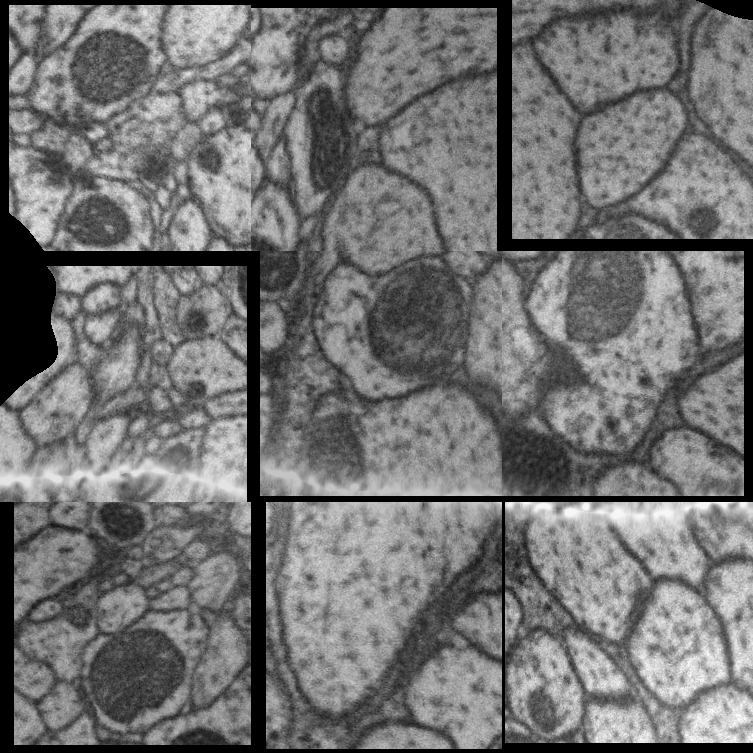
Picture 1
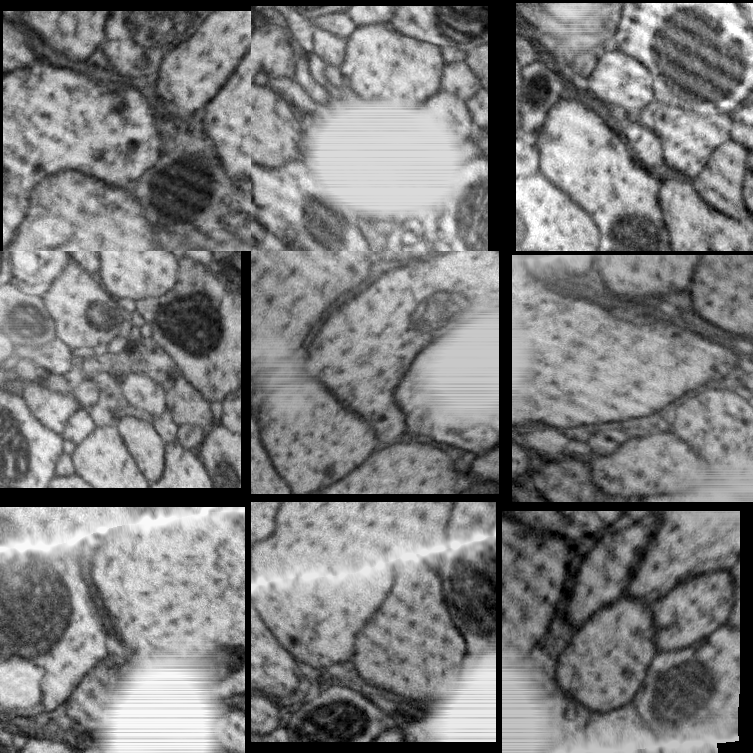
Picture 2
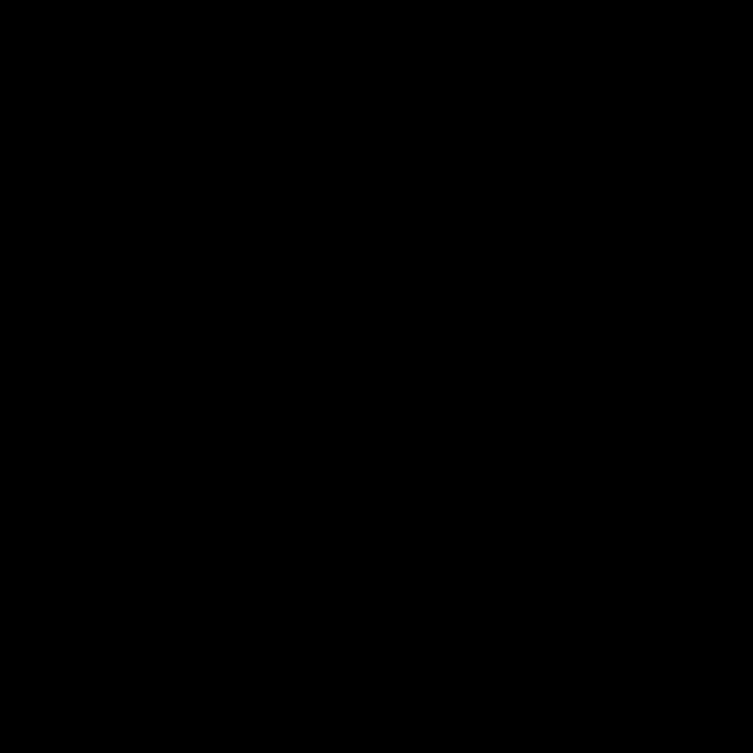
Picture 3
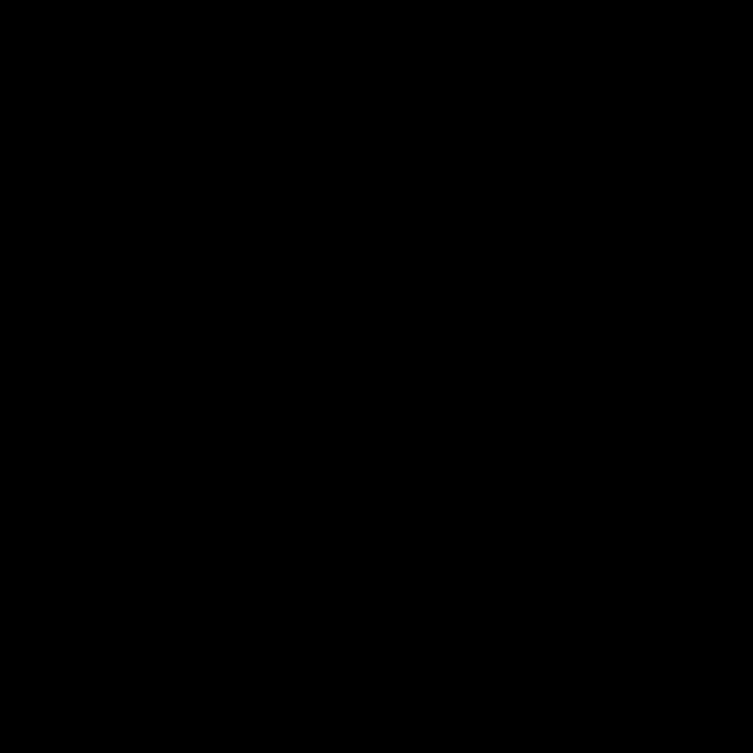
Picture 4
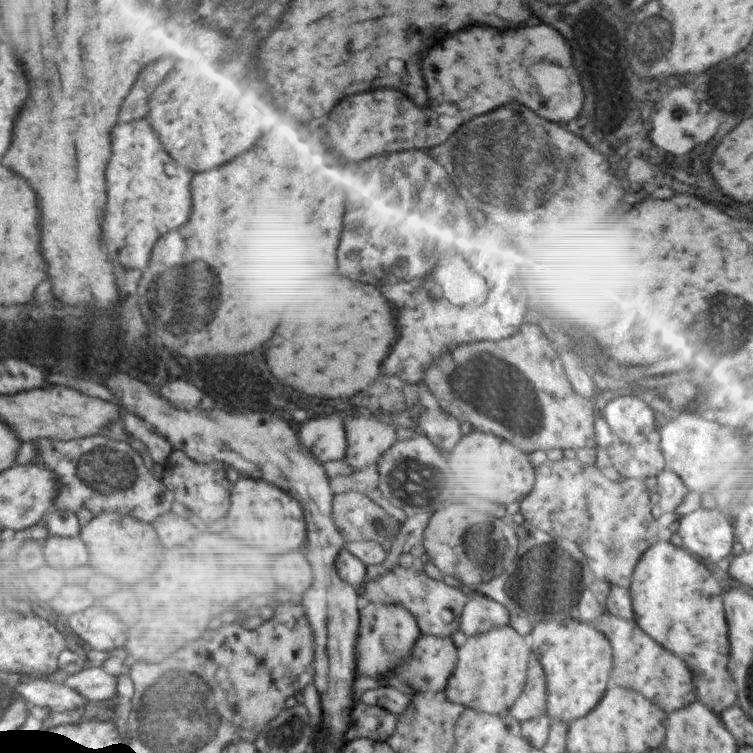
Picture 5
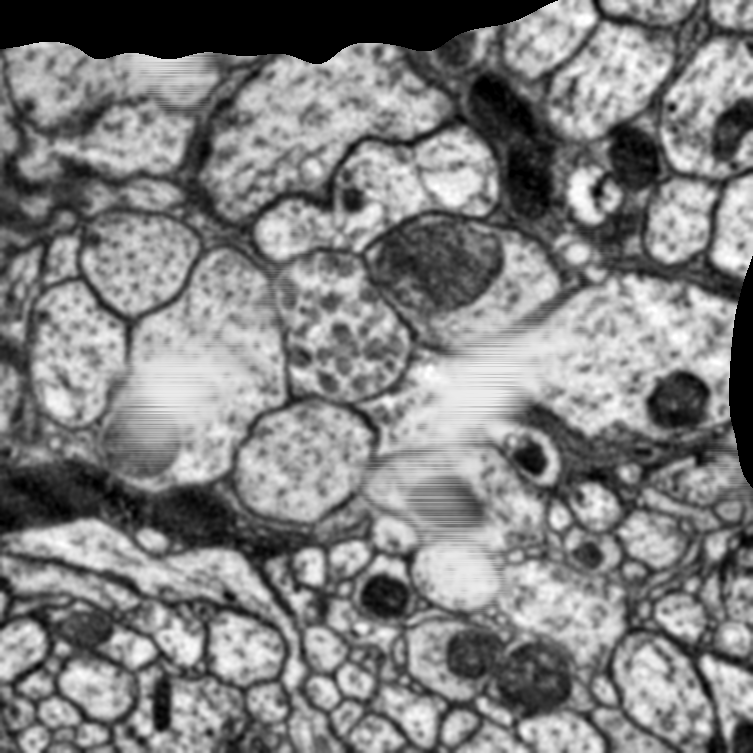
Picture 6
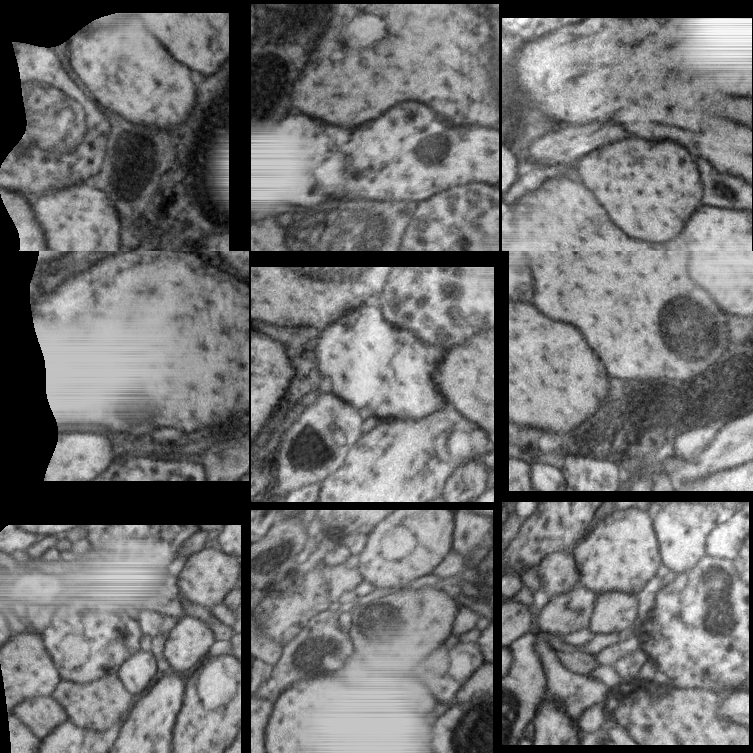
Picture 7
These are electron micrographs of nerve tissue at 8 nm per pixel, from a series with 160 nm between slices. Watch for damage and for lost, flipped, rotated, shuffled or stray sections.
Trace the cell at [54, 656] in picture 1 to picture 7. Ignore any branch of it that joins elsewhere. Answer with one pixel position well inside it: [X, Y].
[103, 704]

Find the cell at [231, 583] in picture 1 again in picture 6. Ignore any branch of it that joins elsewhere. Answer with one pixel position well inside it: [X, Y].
[594, 555]

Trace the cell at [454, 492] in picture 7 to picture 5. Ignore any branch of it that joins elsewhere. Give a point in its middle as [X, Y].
[441, 431]

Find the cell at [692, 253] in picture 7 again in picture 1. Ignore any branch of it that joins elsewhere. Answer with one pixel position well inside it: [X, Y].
[592, 58]

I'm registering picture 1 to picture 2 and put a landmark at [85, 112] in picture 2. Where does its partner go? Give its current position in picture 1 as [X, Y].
[642, 414]

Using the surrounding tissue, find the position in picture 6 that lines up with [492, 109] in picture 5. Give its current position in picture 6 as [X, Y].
[397, 215]

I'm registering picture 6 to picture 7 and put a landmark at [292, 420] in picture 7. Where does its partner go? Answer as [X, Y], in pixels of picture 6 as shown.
[539, 404]

